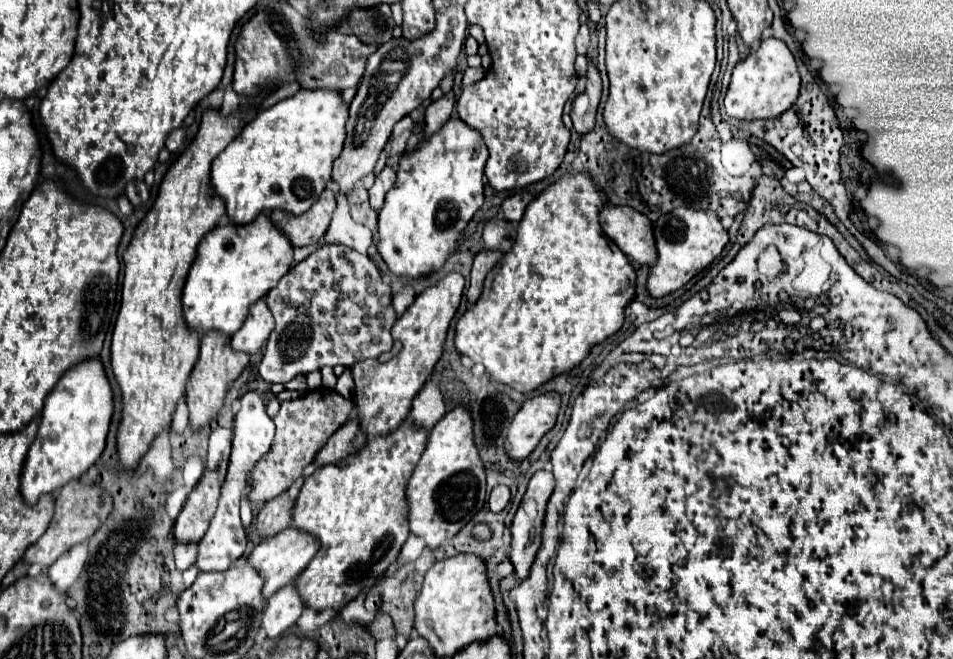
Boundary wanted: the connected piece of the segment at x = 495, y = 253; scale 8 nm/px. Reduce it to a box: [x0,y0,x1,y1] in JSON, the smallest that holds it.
[466,248,504,304]

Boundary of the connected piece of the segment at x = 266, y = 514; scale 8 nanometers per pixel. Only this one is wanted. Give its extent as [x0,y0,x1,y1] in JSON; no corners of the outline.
[256,494,294,538]

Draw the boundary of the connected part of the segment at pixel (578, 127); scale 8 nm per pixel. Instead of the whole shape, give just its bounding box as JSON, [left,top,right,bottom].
[572,60,602,134]

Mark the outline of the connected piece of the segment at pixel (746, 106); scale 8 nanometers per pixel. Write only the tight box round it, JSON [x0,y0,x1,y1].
[724,38,800,118]

